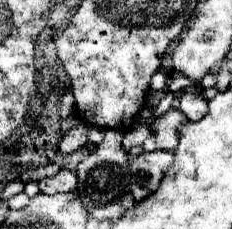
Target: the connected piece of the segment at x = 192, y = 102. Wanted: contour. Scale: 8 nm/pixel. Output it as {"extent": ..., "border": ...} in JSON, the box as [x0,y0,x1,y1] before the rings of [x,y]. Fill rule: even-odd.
{"extent":[181,91,207,121],"border":[[[185,91],[181,93],[181,111],[187,115],[189,121],[199,121],[207,115],[207,101],[201,97],[201,93]]]}

